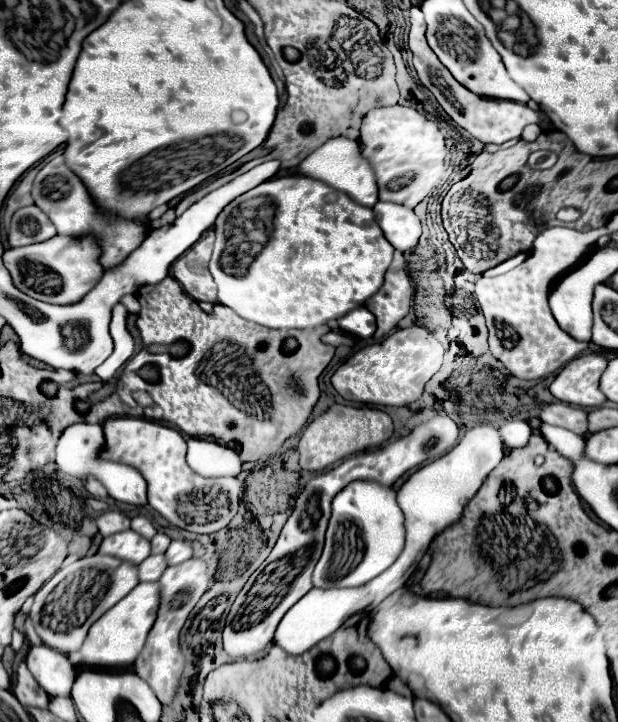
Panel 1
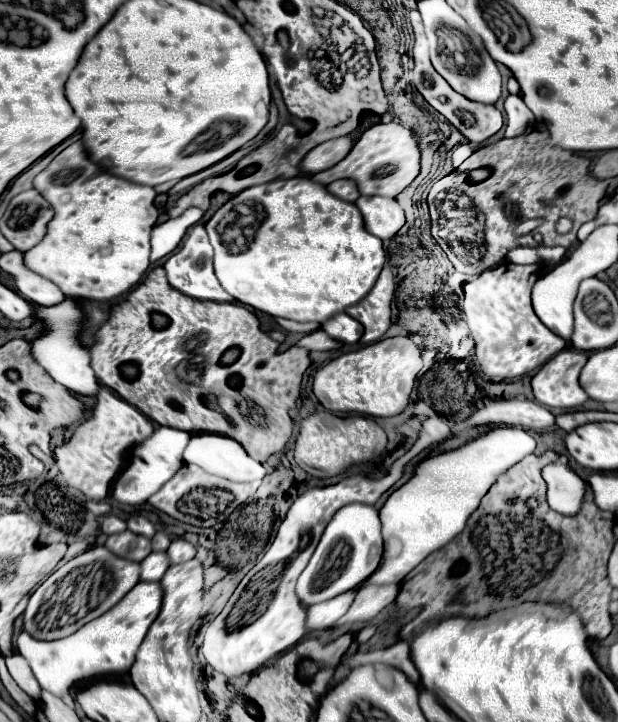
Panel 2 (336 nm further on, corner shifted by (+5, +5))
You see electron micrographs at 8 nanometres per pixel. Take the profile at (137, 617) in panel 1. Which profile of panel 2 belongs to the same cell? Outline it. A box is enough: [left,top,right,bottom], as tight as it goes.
[16,581,162,695]

